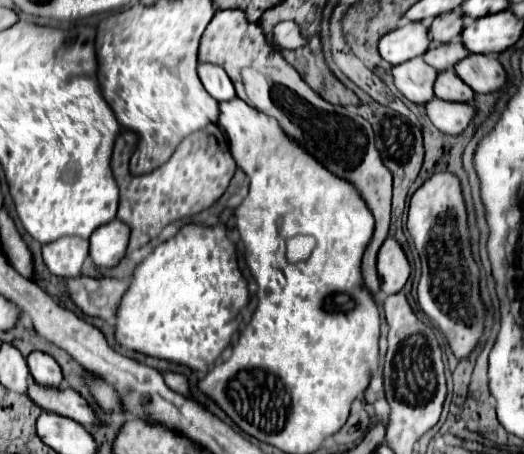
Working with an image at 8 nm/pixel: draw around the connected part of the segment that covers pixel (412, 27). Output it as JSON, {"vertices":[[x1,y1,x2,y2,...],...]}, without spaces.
{"vertices":[[406,23,380,37,378,53,386,63,400,65,412,57,420,57,428,45,428,27,424,23]]}

